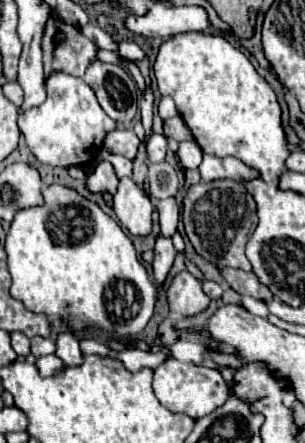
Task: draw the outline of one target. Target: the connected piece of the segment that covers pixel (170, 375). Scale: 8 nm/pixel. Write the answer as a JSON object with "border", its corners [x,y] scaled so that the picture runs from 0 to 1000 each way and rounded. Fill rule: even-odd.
{"border":[[[551,808],[505,835],[505,889],[525,903],[525,912],[544,916],[551,926],[616,935],[623,944],[649,948],[741,907],[748,876],[721,840],[656,831],[643,822],[597,822],[577,808]]]}

